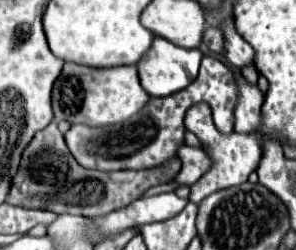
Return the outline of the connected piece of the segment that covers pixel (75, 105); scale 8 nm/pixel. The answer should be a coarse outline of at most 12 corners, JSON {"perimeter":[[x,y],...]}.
{"perimeter":[[65,63],[53,115],[107,127],[139,113],[149,95],[135,65]]}

